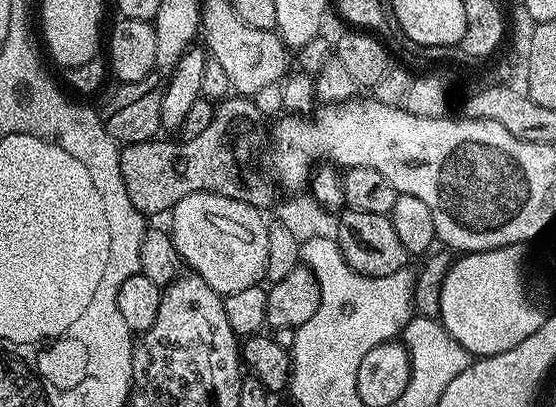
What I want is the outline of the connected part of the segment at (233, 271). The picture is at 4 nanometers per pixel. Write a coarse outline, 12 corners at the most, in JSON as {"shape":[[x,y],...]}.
{"shape":[[208,190],[169,211],[180,258],[220,296],[260,285],[260,207]]}

